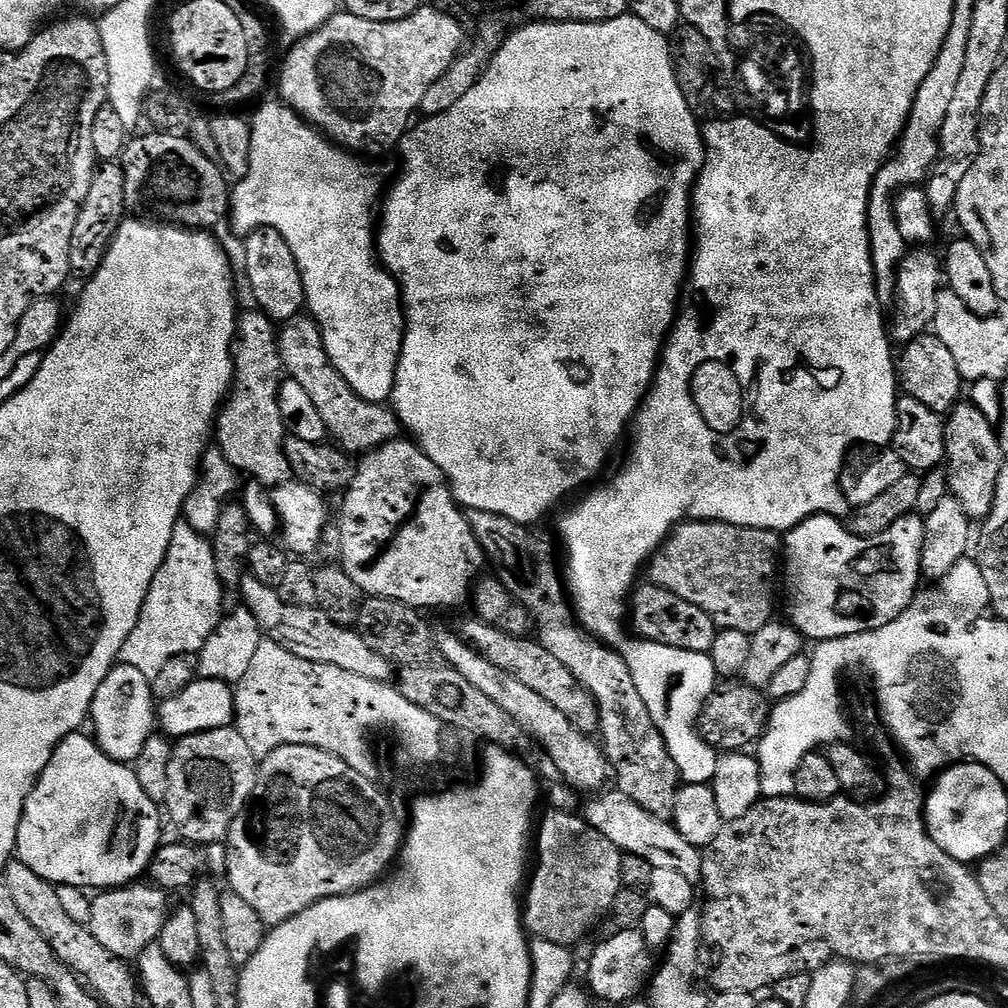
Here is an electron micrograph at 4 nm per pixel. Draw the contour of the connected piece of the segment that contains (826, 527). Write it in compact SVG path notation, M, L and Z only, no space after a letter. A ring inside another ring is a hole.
M916 514L906 518L898 518L898 522L894 522L894 526L890 526L890 530L882 530L882 534L877 536L856 536L834 516L812 516L809 520L797 524L795 528L789 528L782 540L782 584L783 587L784 584L788 587L787 619L803 634L805 641L833 640L834 638L846 638L854 634L878 630L882 626L894 622L894 618L901 616L912 605L913 600L916 599L917 591L921 587L924 523L925 521Z

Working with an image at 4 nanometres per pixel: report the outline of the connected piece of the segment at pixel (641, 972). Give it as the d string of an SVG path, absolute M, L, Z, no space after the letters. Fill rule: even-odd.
M649 906L646 914L632 929L622 929L613 931L613 936L609 940L604 940L592 952L592 957L588 960L588 984L591 995L596 996L600 1000L606 1000L610 1004L627 1005L629 1000L637 999L641 995L640 992L645 991L646 985L651 981L658 965L661 963L662 957L665 955L666 949L672 942L672 932L676 928L677 917L670 915L666 910Z

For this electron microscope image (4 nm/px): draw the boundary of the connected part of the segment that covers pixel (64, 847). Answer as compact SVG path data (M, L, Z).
M84 735L67 736L36 779L22 810L15 855L57 886L122 888L149 871L162 843L162 812L142 790L135 767L112 760L91 735Z

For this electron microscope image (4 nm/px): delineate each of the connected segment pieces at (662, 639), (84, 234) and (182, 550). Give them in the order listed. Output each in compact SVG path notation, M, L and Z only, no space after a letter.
M651 582L642 584L630 596L630 628L636 631L633 632L635 635L641 640L681 648L687 652L711 653L718 631L714 618L710 618L710 614L706 614L706 610L701 610L699 606L678 598L678 594L670 594L670 590L659 588Z
M104 162L97 167L96 172L92 175L90 182L90 194L86 194L86 202L78 214L78 222L74 222L74 238L70 238L70 266L75 275L90 278L102 266L102 262L108 253L108 247L111 246L112 240L116 237L116 231L120 229L121 224L126 219L126 180L124 178L123 167L116 162Z
M176 524L166 558L150 582L138 622L134 630L130 630L130 638L126 638L126 646L122 646L119 663L142 670L143 676L151 682L170 658L187 652L198 654L225 615L224 595L226 589L214 566L211 539L194 530L194 526Z

